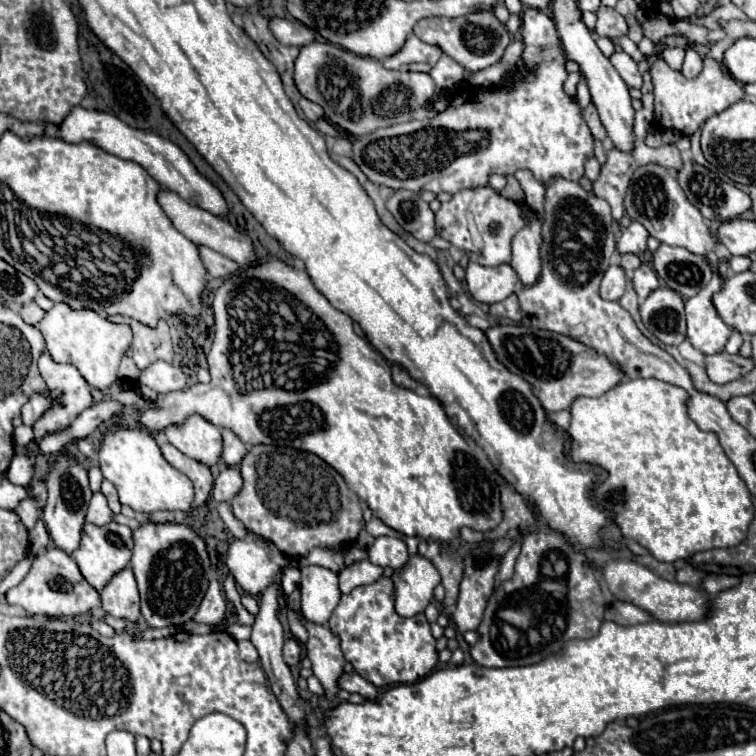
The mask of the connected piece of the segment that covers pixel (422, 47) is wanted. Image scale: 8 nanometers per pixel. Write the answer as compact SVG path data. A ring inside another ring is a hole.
M412 34L406 40L404 48L396 56L386 58L382 64L390 70L428 73L432 66L438 62L440 54L442 54L442 50L438 46L434 50L432 44L426 44ZM434 54L436 54L436 60L434 60Z

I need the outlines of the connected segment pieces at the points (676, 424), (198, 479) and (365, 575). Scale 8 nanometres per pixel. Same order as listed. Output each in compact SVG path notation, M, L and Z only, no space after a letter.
M636 378L620 382L598 398L576 398L570 408L572 460L598 464L610 474L606 482L594 488L596 502L616 514L624 538L638 542L662 562L690 558L702 550L738 546L754 518L754 504L744 480L722 450L718 436L700 430L688 416L688 400L690 394L680 386L654 378Z
M154 434L154 438L156 438L156 442L158 442L158 446L162 450L162 456L166 458L166 462L172 464L176 470L180 470L182 474L186 474L192 480L194 490L196 490L196 498L194 498L192 506L198 508L200 504L204 504L206 498L208 498L208 494L210 494L210 490L212 490L212 480L214 480L210 468L206 464L200 464L200 462L188 458L180 450L176 450L164 436Z
M370 560L356 562L354 566L344 568L338 578L340 578L340 592L348 594L352 588L362 586L362 584L372 584L382 576L382 568L372 564Z

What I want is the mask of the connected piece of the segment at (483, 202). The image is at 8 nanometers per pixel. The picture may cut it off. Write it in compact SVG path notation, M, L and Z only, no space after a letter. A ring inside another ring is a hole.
M486 186L462 190L454 194L450 202L444 202L442 208L436 212L436 230L450 244L458 246L460 250L466 250L466 256L472 262L478 262L482 266L500 266L510 262L510 242L516 236L516 232L522 230L526 224L530 224L534 218L538 218L540 222L544 220L536 212L530 210L526 212L518 202L508 200L498 192L494 192L490 186ZM492 222L500 224L498 234L490 232Z

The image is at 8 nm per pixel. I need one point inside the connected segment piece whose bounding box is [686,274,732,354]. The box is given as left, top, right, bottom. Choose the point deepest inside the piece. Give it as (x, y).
(706, 330)

